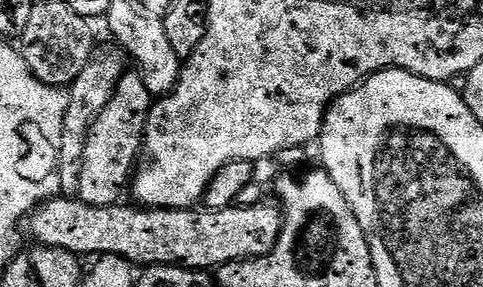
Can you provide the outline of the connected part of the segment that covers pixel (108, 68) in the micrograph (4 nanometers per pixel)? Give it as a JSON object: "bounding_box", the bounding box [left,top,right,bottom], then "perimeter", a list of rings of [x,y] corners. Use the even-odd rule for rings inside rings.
{"bounding_box":[59,44,129,198],"perimeter":[[[100,44],[91,53],[85,71],[69,86],[67,98],[69,107],[65,111],[65,127],[61,127],[61,155],[59,156],[59,191],[62,196],[78,198],[81,187],[81,167],[85,159],[85,143],[97,115],[105,111],[109,99],[113,99],[115,89],[121,83],[123,74],[128,72],[129,58],[114,44]]]}

